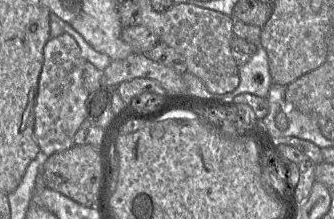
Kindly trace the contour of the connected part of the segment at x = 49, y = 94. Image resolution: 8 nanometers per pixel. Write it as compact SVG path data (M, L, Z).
M63 33L50 38L44 46L43 55L34 110L34 136L41 155L49 157L75 145L75 134L86 119L86 100L89 93L84 87L84 67L87 61L73 37Z

